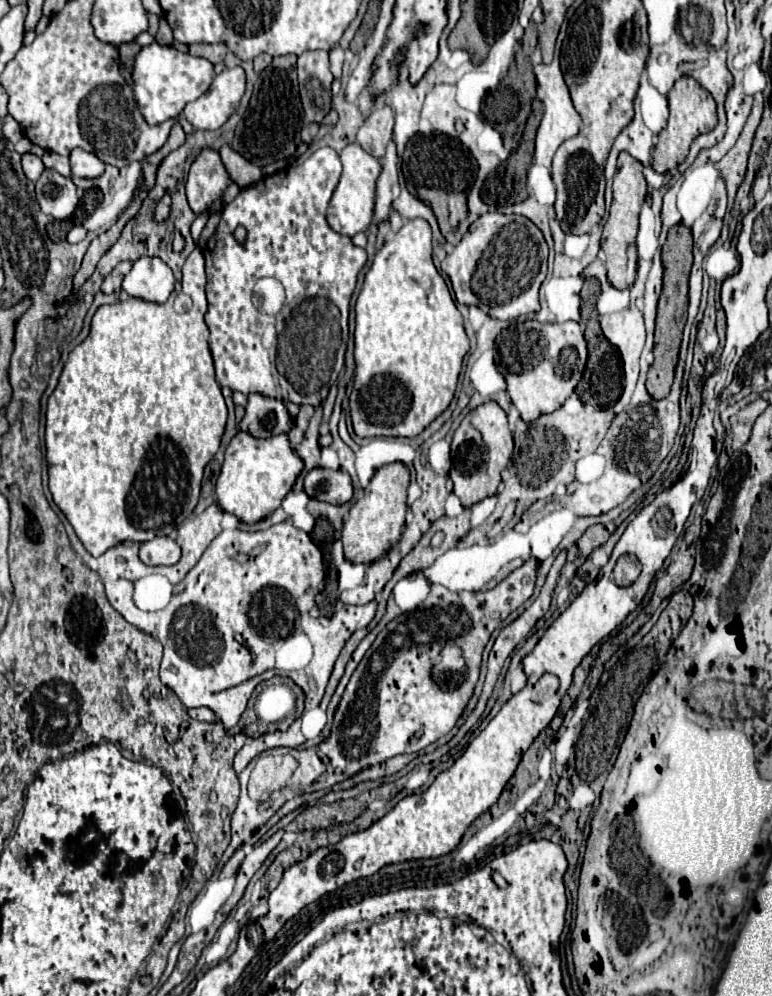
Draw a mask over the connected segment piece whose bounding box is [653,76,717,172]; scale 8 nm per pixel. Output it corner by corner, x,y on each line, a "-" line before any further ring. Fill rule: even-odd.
681,76
675,82
675,86
671,88
669,110
671,110
669,126
663,132
659,132
659,142
657,142
655,154
653,154
653,168
657,172
667,172
667,170
675,168
677,164
681,164
689,154
691,142
699,134
713,130
717,124
717,106
715,106
713,96
699,82
695,82
691,76

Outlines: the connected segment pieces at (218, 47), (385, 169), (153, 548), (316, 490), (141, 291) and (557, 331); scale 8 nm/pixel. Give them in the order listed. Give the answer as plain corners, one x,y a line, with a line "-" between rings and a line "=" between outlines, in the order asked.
191,44
189,46
191,56
203,56
203,58
211,60
213,64
221,62
225,58
225,52
227,52
225,44
=
391,140
387,144
383,157
382,171
377,180
377,198
375,198
375,218
373,222
379,224
387,220
391,202
399,196
399,168
396,144
=
155,536
153,540
141,544
139,558
147,566
171,566
179,562
181,548
169,536
=
313,468
305,476
305,492
311,498
329,504
347,504
353,496
353,486
351,486
351,478
343,470
=
141,256
123,276
123,290
151,302
165,302
173,292
175,278
171,268
157,256
=
513,322
497,336
497,348
505,370
503,376
507,380
507,392
525,422
535,422
541,414
555,412
573,394
587,362
587,342
577,322

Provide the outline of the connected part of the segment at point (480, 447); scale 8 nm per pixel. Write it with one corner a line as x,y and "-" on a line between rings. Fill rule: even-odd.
485,402
477,408
473,408
459,428
453,434
451,442
451,470
449,478
453,480
455,488
453,492
461,500
465,508
471,508
473,504
481,502
483,498
489,498
495,494
499,482
501,482
501,472
507,468
511,454
513,454
513,434
507,422
507,416
503,408
497,402

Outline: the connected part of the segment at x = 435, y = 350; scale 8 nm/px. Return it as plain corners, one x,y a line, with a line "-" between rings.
423,218
407,220
403,228
387,238
365,274
361,294
355,304
355,382
349,398
355,434
371,436
407,436
421,434
451,404
463,358
469,352
463,316
457,310
451,292
431,260
431,226

